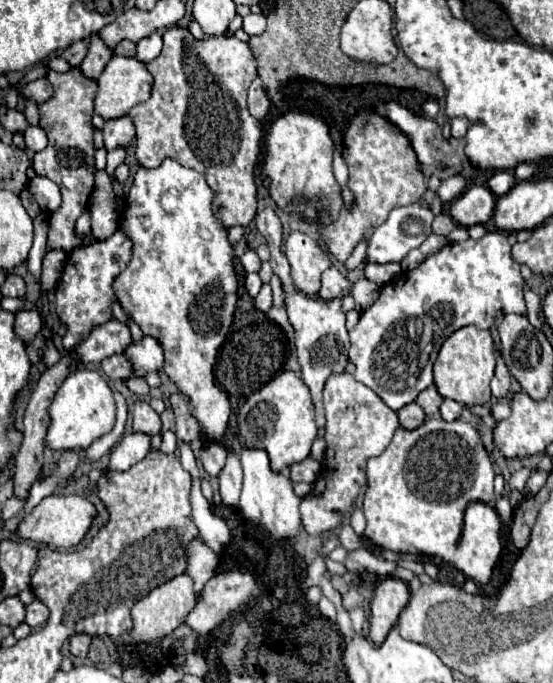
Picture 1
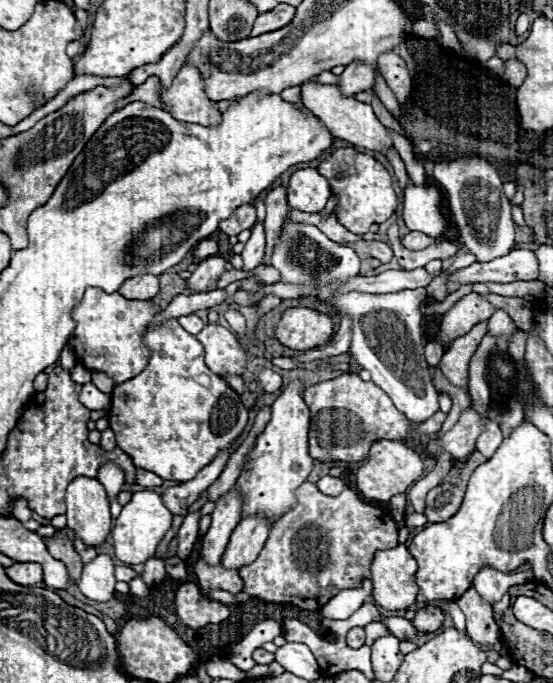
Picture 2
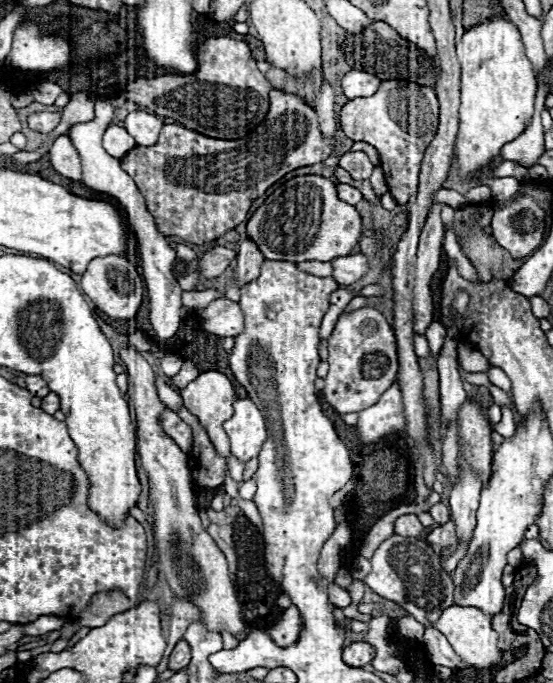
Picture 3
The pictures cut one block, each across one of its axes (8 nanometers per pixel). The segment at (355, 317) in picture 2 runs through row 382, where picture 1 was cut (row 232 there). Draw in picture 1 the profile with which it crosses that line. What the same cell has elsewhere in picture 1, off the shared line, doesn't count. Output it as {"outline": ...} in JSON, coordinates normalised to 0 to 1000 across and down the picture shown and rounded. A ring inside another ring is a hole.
{"outline":[[[741,299],[741,302],[727,302],[727,305],[712,305],[702,316],[702,322],[684,331],[669,348],[665,357],[665,384],[723,384],[741,366],[763,360],[763,354],[781,343],[781,322],[785,313],[778,310],[774,302],[759,302],[759,299]]]}

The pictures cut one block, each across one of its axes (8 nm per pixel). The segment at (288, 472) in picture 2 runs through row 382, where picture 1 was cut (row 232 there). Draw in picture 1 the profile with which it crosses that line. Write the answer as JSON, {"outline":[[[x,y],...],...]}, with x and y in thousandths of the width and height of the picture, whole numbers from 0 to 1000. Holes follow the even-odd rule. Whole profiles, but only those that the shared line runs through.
{"outline":[[[546,340],[521,343],[514,372],[524,384],[524,404],[532,419],[557,433],[571,433],[579,425],[582,398],[600,389],[597,375],[575,360],[571,351]]]}

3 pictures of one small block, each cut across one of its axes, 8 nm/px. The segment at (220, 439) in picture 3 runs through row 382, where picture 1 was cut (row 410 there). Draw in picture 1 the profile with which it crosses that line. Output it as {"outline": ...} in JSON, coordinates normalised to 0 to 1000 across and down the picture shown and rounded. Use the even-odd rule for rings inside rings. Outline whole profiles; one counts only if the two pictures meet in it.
{"outline":[[[300,231],[282,246],[253,243],[224,293],[224,307],[217,313],[213,331],[239,351],[239,378],[228,395],[210,404],[203,422],[221,454],[257,480],[257,486],[289,498],[300,521],[297,545],[340,583],[344,606],[358,615],[362,630],[380,644],[405,653],[420,597],[412,580],[391,565],[387,533],[394,524],[394,510],[401,507],[423,466],[430,442],[430,410],[420,387],[423,363],[412,354],[412,340],[383,313],[387,287],[387,278],[373,269],[365,255],[325,243],[311,231]]]}

